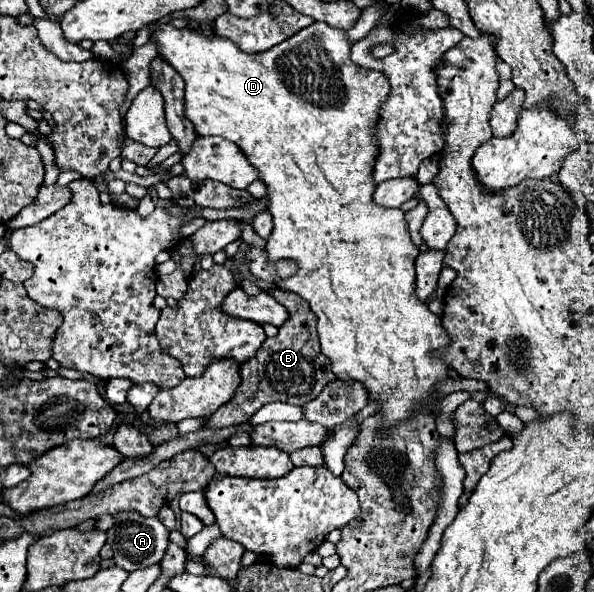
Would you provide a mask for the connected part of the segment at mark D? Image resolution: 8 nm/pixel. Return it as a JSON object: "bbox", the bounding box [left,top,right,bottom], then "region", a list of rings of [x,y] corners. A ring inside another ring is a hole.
{"bbox":[154,21,448,429],"region":[[[316,21],[310,27],[300,29],[296,35],[292,35],[290,39],[286,39],[284,43],[264,51],[264,53],[244,53],[238,51],[238,47],[234,43],[228,43],[224,39],[218,37],[202,37],[198,35],[198,29],[188,31],[188,29],[176,29],[172,25],[156,25],[154,27],[154,35],[158,41],[158,53],[182,75],[182,79],[186,81],[186,117],[194,123],[196,133],[198,135],[218,135],[224,137],[228,141],[234,141],[246,155],[246,159],[260,171],[260,179],[268,185],[268,211],[274,217],[274,229],[268,237],[268,257],[272,261],[278,259],[296,259],[300,271],[292,277],[286,279],[280,287],[292,293],[298,293],[300,297],[306,299],[306,303],[310,305],[310,309],[314,311],[314,315],[318,317],[318,335],[320,335],[320,345],[324,349],[324,355],[332,361],[332,371],[336,373],[336,377],[344,379],[344,381],[360,381],[368,393],[372,401],[382,401],[380,413],[384,415],[382,427],[388,429],[392,423],[406,419],[412,409],[416,409],[416,403],[424,401],[432,391],[434,385],[442,379],[446,379],[446,363],[440,363],[440,359],[436,359],[432,355],[434,349],[440,349],[442,345],[448,343],[448,335],[440,323],[440,317],[428,311],[428,305],[418,301],[414,297],[414,259],[418,257],[418,247],[412,245],[410,235],[406,231],[406,221],[404,221],[404,211],[402,209],[384,209],[384,207],[376,207],[372,203],[372,191],[376,189],[376,183],[372,183],[372,159],[376,157],[376,143],[372,143],[372,127],[376,125],[376,109],[380,109],[380,103],[386,99],[390,85],[388,85],[388,77],[380,71],[372,71],[366,67],[356,65],[350,59],[350,49],[352,43],[346,37],[344,29],[338,27],[330,27],[328,23]]]}

